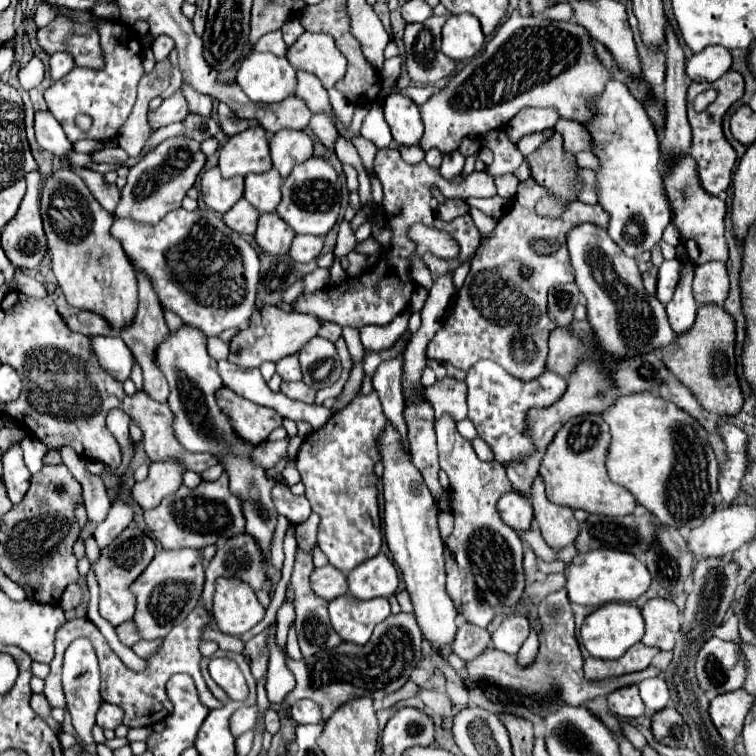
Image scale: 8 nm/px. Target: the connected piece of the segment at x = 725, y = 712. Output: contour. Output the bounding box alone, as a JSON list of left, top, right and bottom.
[708,688,754,742]

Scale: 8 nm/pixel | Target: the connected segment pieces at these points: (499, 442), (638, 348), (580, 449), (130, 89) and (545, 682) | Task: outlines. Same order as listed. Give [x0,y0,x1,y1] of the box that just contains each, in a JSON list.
[[466,360,566,464],[566,224,676,358],[540,414,634,516],[44,6,144,144],[464,590,658,720]]

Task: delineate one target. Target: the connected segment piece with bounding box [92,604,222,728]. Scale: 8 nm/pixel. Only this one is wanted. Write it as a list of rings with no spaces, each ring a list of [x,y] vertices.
[[[198,604],[186,620],[182,620],[180,624],[176,624],[170,634],[164,638],[162,646],[158,648],[158,652],[154,654],[154,658],[148,658],[144,672],[134,672],[128,666],[124,666],[124,662],[116,656],[116,652],[108,646],[106,638],[100,634],[98,630],[98,640],[92,640],[94,648],[96,648],[96,656],[100,662],[100,674],[102,674],[102,684],[100,684],[100,696],[104,702],[112,702],[112,704],[120,704],[124,708],[124,726],[128,728],[142,728],[142,726],[154,726],[156,722],[160,722],[162,718],[166,718],[172,712],[170,700],[166,696],[166,682],[170,680],[172,674],[184,672],[190,674],[196,682],[196,688],[200,692],[200,700],[202,704],[206,704],[210,710],[212,708],[220,708],[222,702],[218,698],[212,696],[212,692],[208,690],[202,674],[200,674],[200,636],[204,632],[206,626],[212,624],[212,616],[210,612]]]

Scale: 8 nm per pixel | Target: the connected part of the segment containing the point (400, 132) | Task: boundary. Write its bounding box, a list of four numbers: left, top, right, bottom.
[384,94,422,146]

